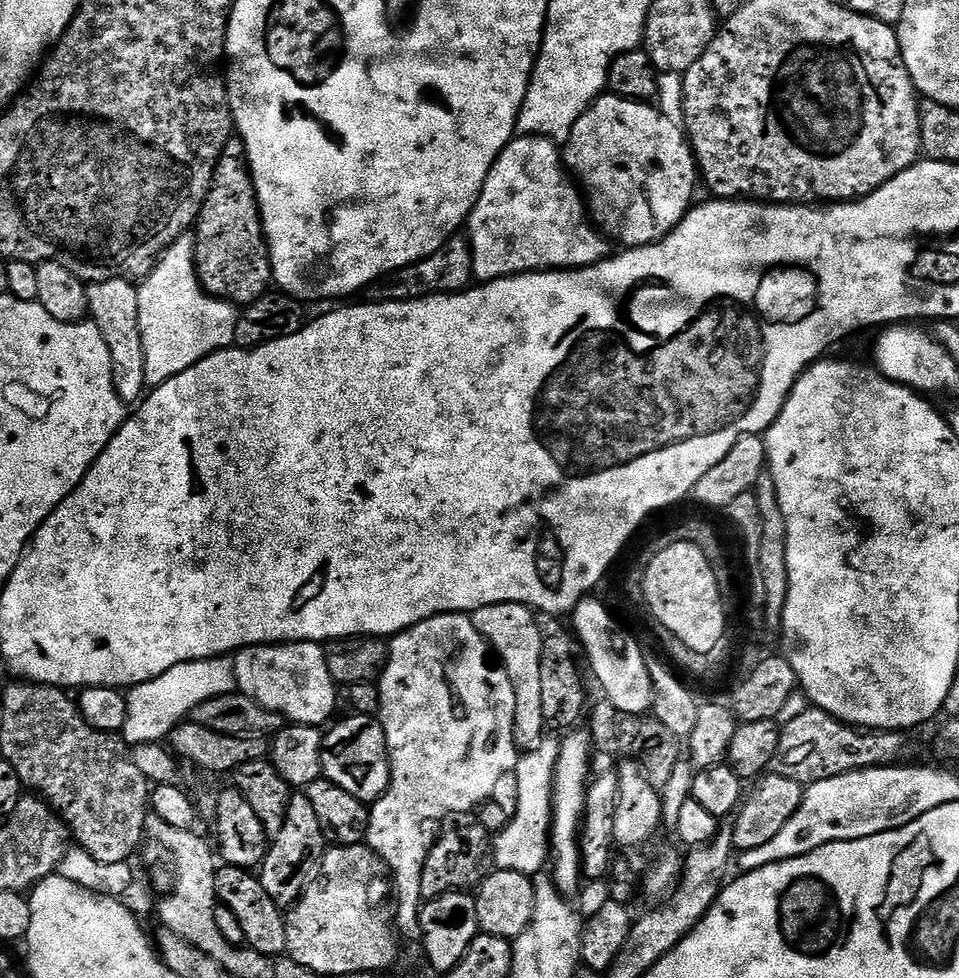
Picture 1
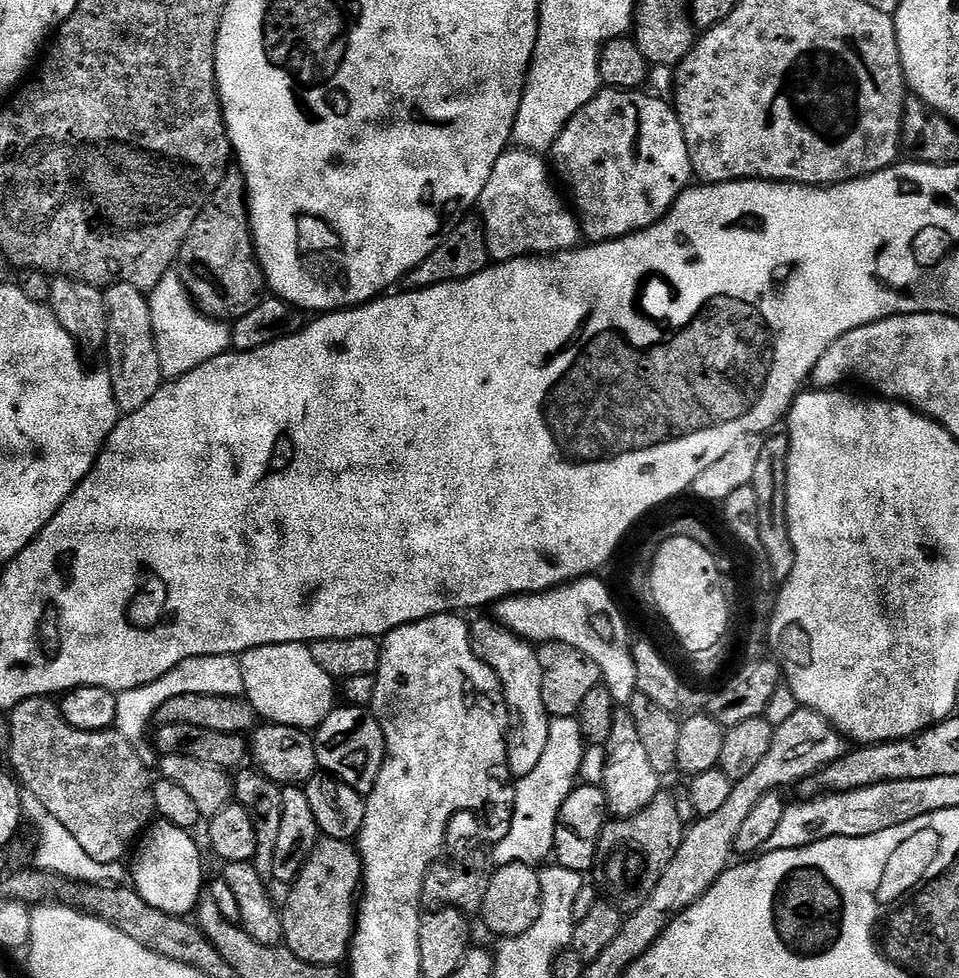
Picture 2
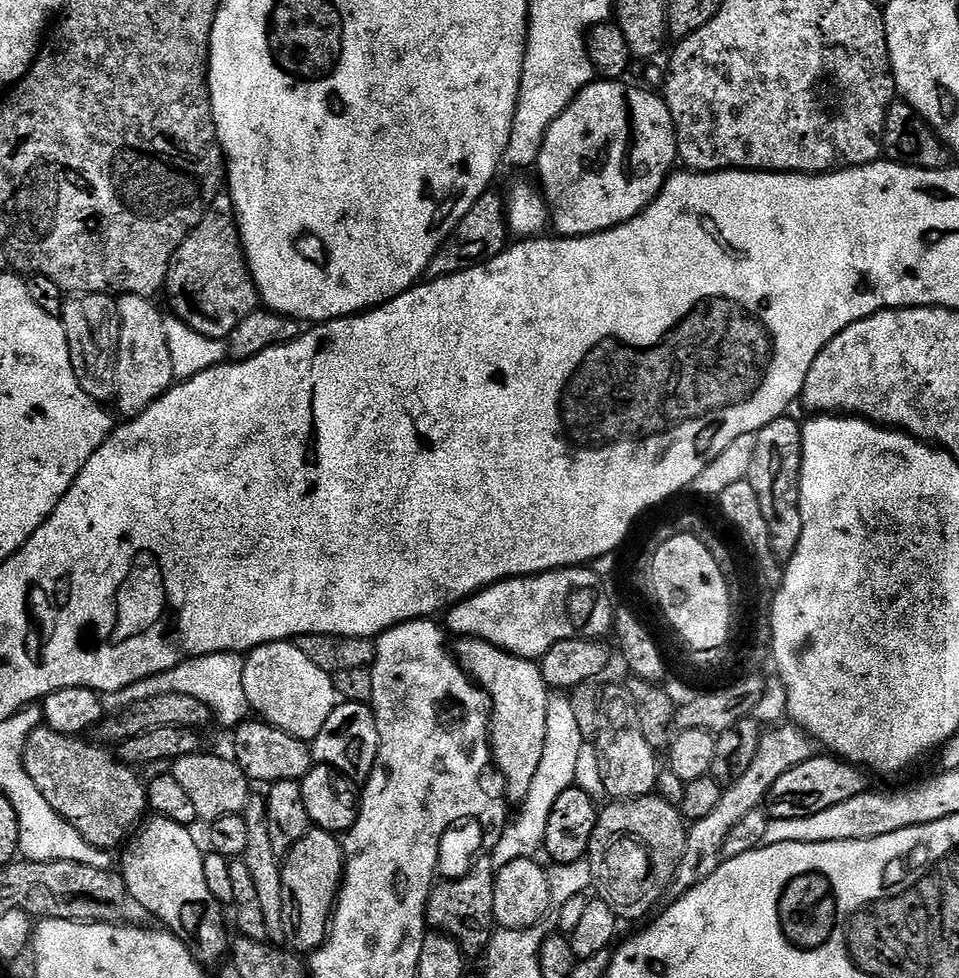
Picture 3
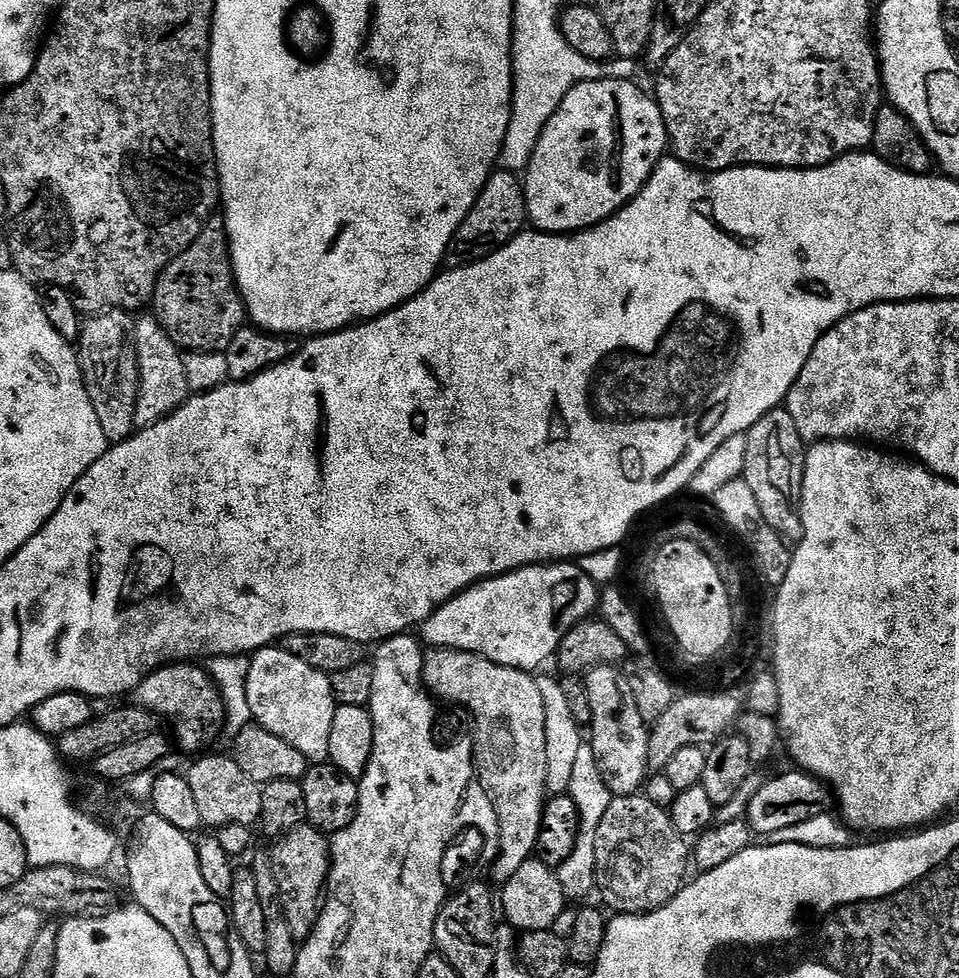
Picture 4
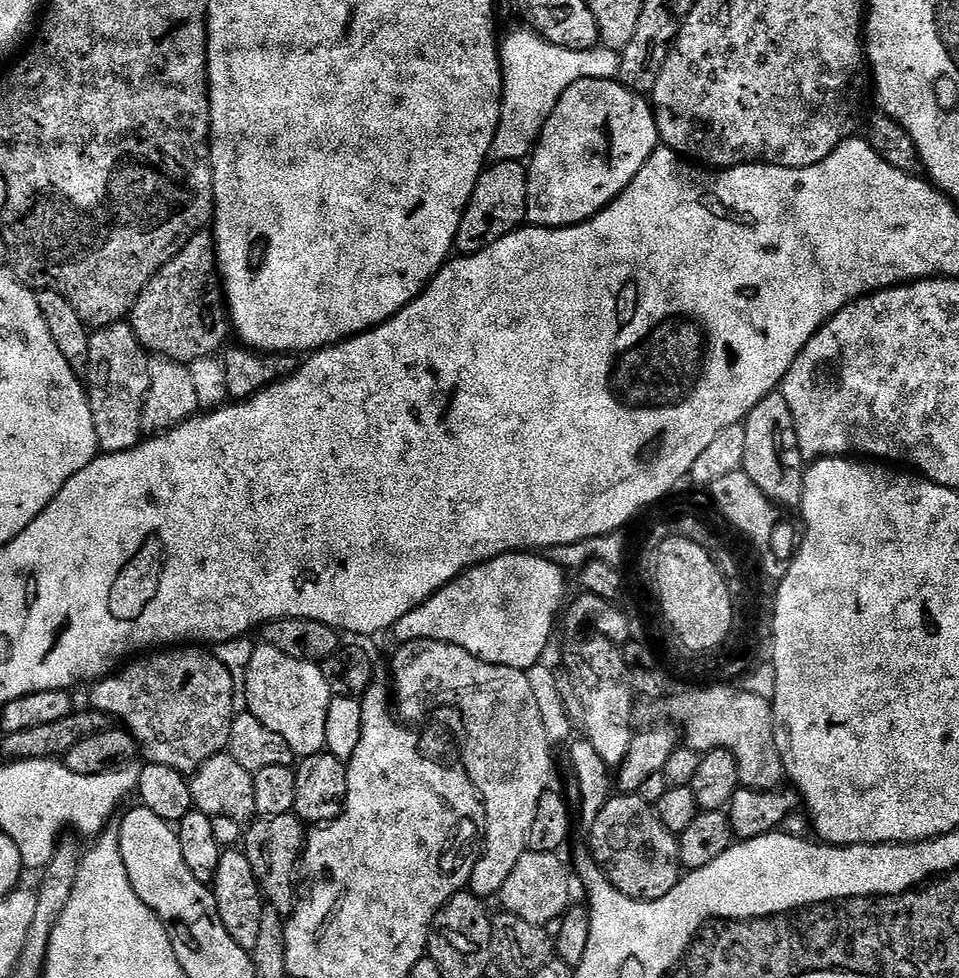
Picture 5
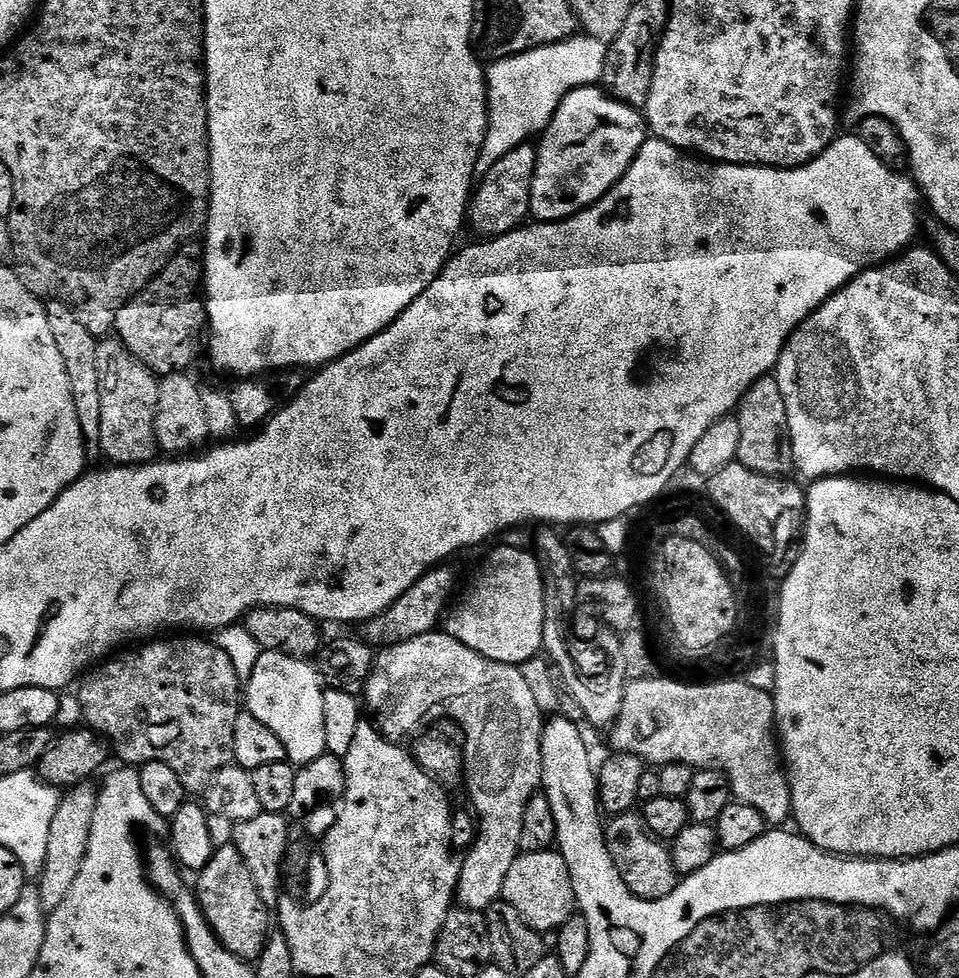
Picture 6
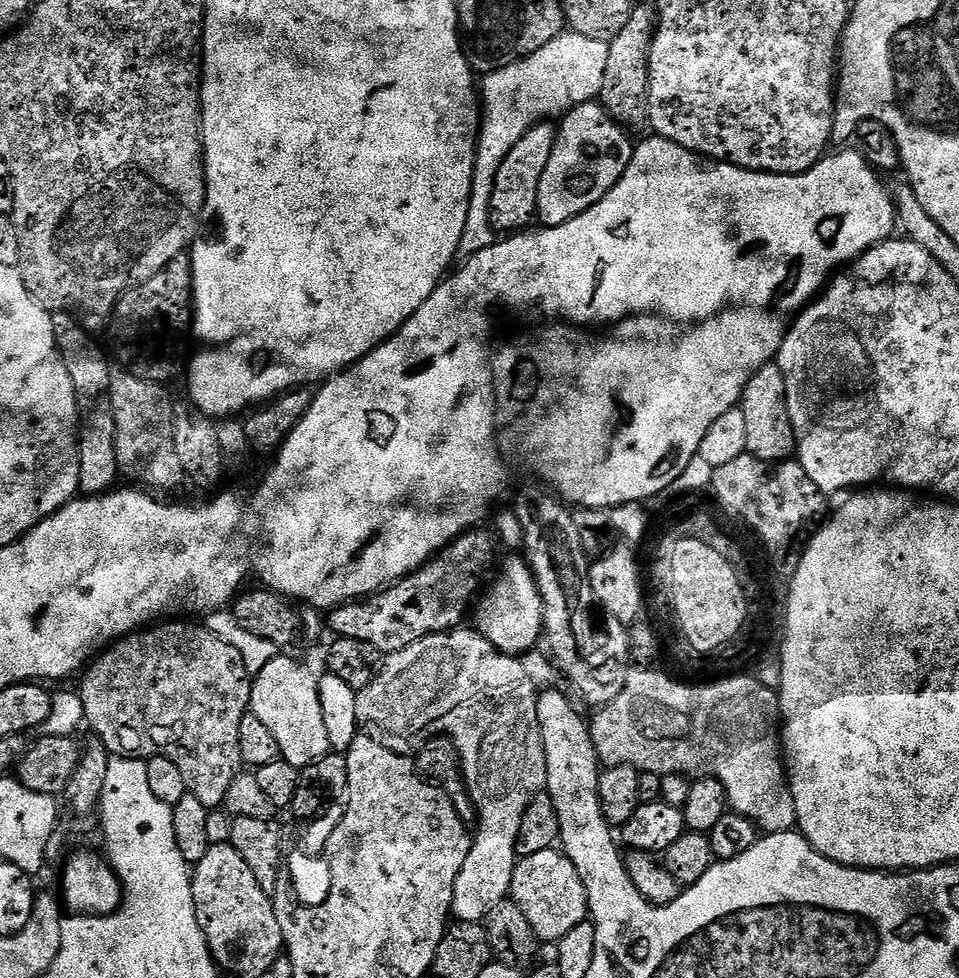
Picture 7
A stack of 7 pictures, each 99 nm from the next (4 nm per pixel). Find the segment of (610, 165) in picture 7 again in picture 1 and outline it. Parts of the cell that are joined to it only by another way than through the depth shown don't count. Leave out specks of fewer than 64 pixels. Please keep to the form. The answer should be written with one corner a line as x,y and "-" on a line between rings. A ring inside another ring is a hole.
611,94
601,95
599,100
595,100
585,110
582,118
578,118
578,122
574,122
574,130
570,134
568,143
563,145
562,148
562,159
567,171
578,181
579,187
582,189
583,195
587,200
586,207
597,229
609,241
615,242
617,240
620,246
624,248
641,248
647,244
657,244
658,241
665,240
683,222
684,215
688,213
688,209
693,207
694,199
692,200
692,195
696,192
696,180
698,184
698,165
695,156
692,155
692,146
688,142
683,127
670,122
670,118
662,115
659,107
653,106
651,103
639,100
626,100
622,96

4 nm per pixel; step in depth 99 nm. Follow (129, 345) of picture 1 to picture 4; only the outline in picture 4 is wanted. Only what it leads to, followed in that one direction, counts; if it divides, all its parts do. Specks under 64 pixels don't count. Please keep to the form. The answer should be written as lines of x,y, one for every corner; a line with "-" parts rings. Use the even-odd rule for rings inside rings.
147,315
142,317
137,324
135,321
130,332
130,339
133,348
136,349
138,369
139,388
136,414
141,421
144,419
144,422
152,422
187,400
190,389
186,382
184,362
178,355
176,343
168,337
166,330
158,323
155,315

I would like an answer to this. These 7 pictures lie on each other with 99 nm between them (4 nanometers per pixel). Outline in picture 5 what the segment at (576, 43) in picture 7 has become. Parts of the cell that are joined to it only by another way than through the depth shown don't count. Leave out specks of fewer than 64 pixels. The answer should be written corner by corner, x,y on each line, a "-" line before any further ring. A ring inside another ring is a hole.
527,26
503,37
500,44
500,69
504,75
504,101
500,125
494,134
490,153
493,161
527,161
540,138
544,123
552,117
562,94
579,80
616,80
620,75
620,52
597,46
588,52
575,52
554,46

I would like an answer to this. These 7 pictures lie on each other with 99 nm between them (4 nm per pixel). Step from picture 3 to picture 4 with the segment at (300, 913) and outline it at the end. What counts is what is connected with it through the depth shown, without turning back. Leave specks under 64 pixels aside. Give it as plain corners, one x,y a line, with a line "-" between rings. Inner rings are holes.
305,822
294,824
270,852
276,881
280,887
280,902
284,905
286,926
290,926
297,937
303,938
312,930
321,907
322,891
330,867
330,840
325,833

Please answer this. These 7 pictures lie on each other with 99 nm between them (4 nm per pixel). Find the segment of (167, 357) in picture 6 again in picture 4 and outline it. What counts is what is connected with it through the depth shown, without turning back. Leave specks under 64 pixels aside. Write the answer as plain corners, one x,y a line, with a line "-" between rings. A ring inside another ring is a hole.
223,215
209,216
198,238
194,238
186,250
179,252
165,266
156,283
150,308
168,337
176,343
177,349
188,352
219,352
228,347
230,338
234,338
237,330
245,327
246,309
236,285
236,275
232,272
232,251
228,249
228,231
224,228

